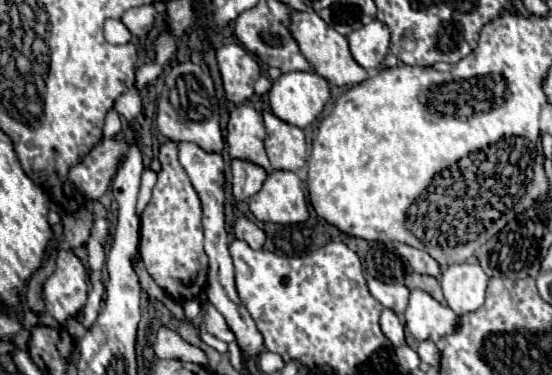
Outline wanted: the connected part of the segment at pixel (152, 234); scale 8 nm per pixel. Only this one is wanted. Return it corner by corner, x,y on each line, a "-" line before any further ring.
176,143
160,149
162,171
152,189
152,199
140,215
140,257
154,281
174,299
198,297
208,281
208,255
202,235
202,207
196,189
178,163

